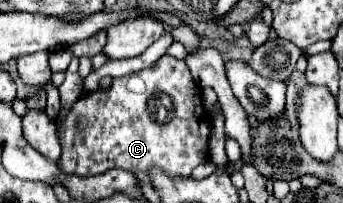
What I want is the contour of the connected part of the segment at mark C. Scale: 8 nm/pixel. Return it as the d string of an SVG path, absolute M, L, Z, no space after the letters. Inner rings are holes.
M162 56L152 68L146 68L144 72L136 72L132 76L122 76L122 78L114 78L112 86L108 90L96 90L96 92L88 92L84 96L80 96L74 106L70 108L68 116L62 118L62 120L56 120L56 132L58 132L58 138L60 138L60 146L62 146L62 156L58 160L58 168L64 172L64 174L72 174L72 176L80 176L80 178L90 178L90 176L96 176L96 174L104 174L112 168L120 168L120 170L128 170L128 172L148 172L152 168L160 168L162 172L166 172L170 178L186 178L190 176L190 172L202 164L202 162L208 162L210 158L210 152L208 152L208 138L210 138L210 124L208 124L208 118L204 116L204 110L200 106L200 102L194 102L194 98L200 94L200 88L198 84L194 84L192 76L190 76L190 70L188 66L182 62L182 60L176 60L172 56Z

